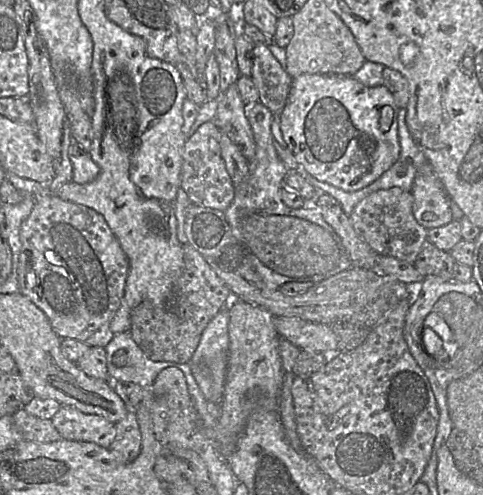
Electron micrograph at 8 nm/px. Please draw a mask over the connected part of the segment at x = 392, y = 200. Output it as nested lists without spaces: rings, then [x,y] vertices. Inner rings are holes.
[[[391,187],[376,190],[362,199],[349,216],[357,234],[379,255],[392,256],[414,264],[427,241],[428,229],[416,221],[412,207],[413,196],[410,191]]]

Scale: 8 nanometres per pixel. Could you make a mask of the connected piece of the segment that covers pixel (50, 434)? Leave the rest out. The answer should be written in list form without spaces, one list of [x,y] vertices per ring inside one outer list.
[[[23,408],[13,414],[13,421],[24,440],[49,443],[61,439],[51,420],[34,417]]]

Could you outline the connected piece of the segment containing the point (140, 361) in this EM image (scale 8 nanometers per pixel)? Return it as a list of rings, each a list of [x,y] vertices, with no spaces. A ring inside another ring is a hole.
[[[129,332],[115,334],[104,348],[107,357],[108,378],[113,382],[135,383],[141,387],[150,387],[162,370],[182,364],[150,360]],[[119,349],[125,351],[125,355],[121,359],[119,359],[119,354],[115,353]]]

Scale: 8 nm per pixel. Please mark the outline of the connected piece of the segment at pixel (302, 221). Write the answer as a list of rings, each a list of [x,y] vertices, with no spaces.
[[[262,102],[246,105],[256,152],[249,161],[246,178],[236,186],[233,202],[225,218],[234,235],[244,243],[251,262],[270,289],[279,289],[287,282],[318,283],[340,272],[354,268],[342,246],[342,240],[325,221],[318,206],[291,208],[281,199],[280,190],[289,172],[278,156],[271,134],[273,112]]]

